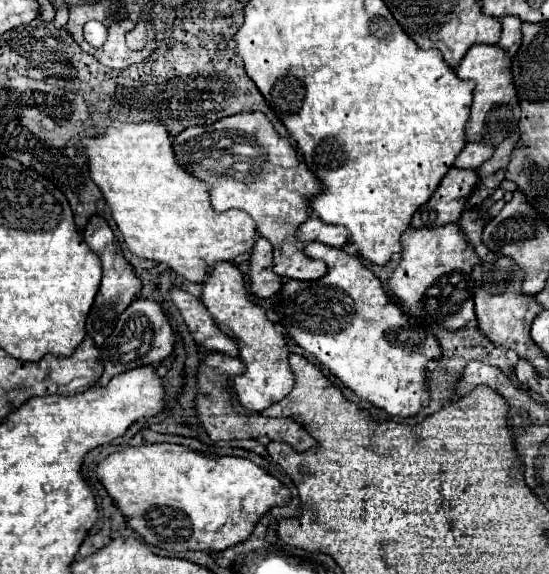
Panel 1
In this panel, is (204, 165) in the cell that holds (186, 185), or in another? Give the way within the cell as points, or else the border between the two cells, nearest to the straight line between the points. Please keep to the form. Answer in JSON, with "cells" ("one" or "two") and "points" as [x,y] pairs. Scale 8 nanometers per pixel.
{"cells":"two","points":[[171,143],[179,167],[182,167],[188,174],[194,176],[195,179],[206,183],[207,187],[209,187],[210,204],[216,212]]}

